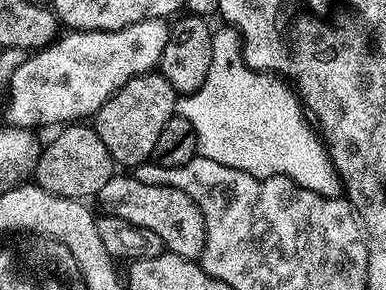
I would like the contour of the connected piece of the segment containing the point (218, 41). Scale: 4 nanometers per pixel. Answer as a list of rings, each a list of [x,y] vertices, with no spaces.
[[[224,26],[221,32],[219,29],[212,41],[214,58],[210,62],[210,74],[206,74],[206,82],[202,82],[197,92],[181,95],[176,101],[179,116],[186,118],[186,122],[194,126],[199,155],[214,162],[222,162],[222,166],[248,172],[251,176],[289,176],[295,184],[301,184],[323,196],[340,196],[340,173],[332,164],[325,141],[321,137],[319,140],[315,130],[308,125],[295,94],[278,77],[267,76],[267,71],[249,65],[242,55],[242,36],[235,27]]]

